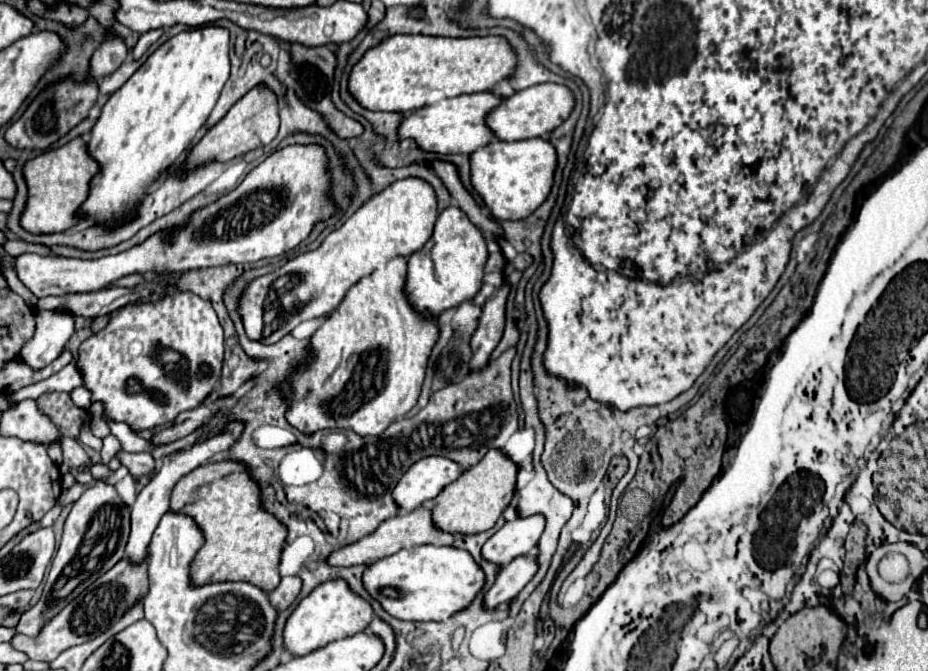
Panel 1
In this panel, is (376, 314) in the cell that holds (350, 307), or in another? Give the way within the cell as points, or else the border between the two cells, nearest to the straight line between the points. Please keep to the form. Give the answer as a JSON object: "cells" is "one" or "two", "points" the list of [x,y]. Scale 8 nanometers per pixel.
{"cells":"one","points":[[363,316]]}

